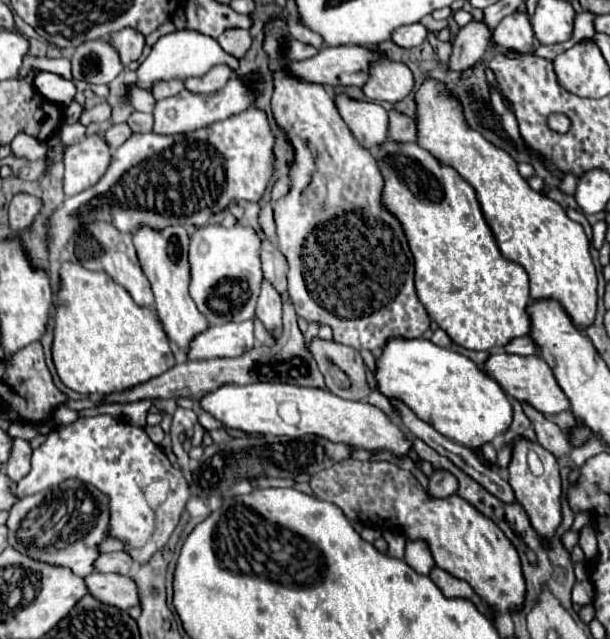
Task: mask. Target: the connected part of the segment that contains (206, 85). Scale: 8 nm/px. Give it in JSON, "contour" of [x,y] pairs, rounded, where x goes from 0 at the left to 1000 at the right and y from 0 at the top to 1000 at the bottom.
{"contour":[[[349,103],[330,122],[307,122],[303,138],[310,144],[323,144],[323,147],[346,147],[352,141],[362,141],[372,131],[372,125],[379,122],[379,116],[382,116],[382,110],[375,103]]]}

